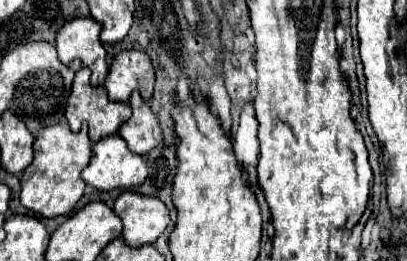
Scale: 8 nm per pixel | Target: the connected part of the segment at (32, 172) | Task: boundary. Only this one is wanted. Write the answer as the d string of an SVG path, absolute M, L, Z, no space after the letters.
M58 123L42 129L42 135L38 135L34 141L34 161L20 177L22 205L42 217L68 215L86 189L86 183L82 181L80 173L90 163L90 143L92 141L88 137L86 123L78 133L72 133L68 123Z

